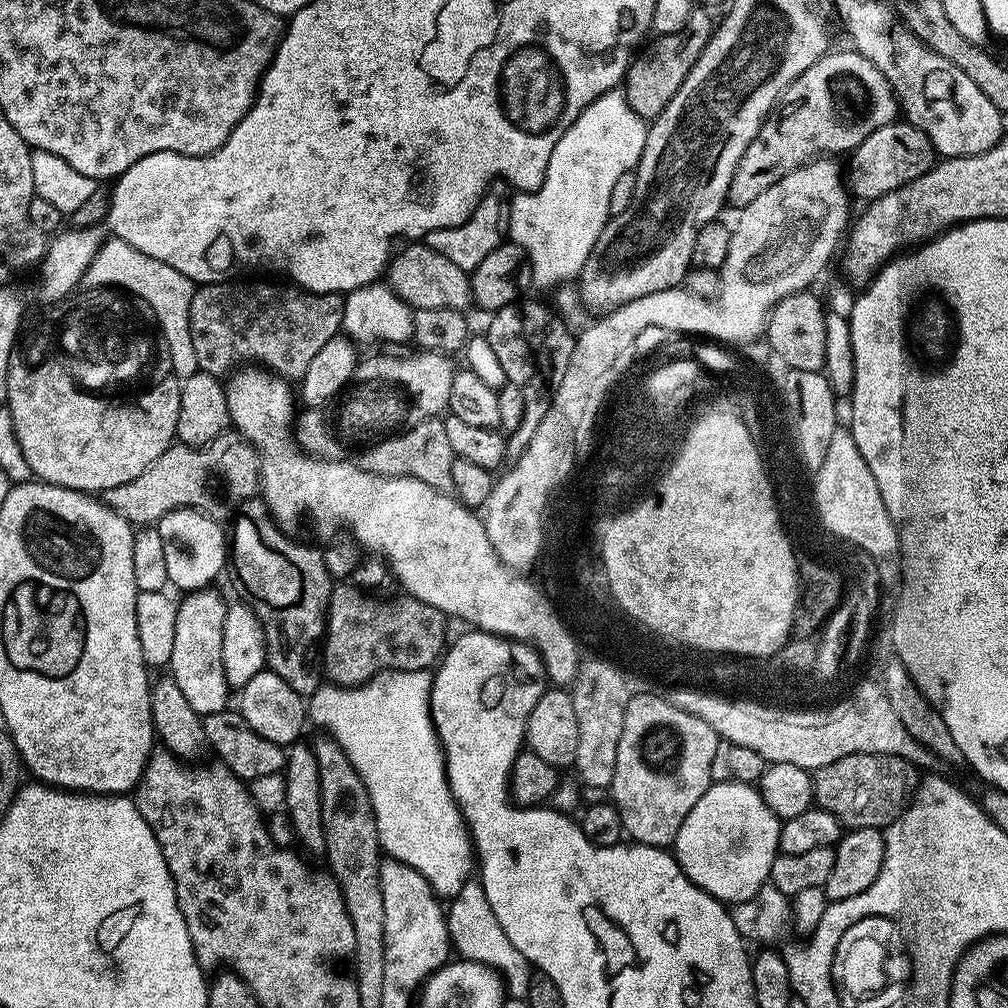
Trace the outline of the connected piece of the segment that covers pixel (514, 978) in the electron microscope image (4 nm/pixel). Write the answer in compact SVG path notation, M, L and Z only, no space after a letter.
M469 880L464 884L458 895L449 901L446 915L449 939L455 951L457 948L457 955L461 959L488 965L500 973L505 993L511 999L527 999L534 970L525 955L515 949L514 942L510 942L505 930L499 925L498 918L494 918L494 910L491 909L490 902L486 902L485 890L479 881Z

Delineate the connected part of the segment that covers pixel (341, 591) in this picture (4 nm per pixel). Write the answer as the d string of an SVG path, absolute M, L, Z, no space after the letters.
M348 586L333 587L326 611L322 672L331 683L355 688L382 672L422 672L441 659L446 648L444 631L449 624L444 613L407 594L387 604L375 600L372 597L375 595L365 594L359 587L344 587Z

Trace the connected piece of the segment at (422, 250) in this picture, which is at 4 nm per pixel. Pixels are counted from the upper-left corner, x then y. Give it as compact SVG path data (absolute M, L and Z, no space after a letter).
M408 242L403 246L405 248L397 256L395 253L388 261L386 283L409 308L413 310L417 308L425 308L426 310L458 308L464 310L467 309L467 304L471 305L473 303L472 282L469 273L463 272L458 266L454 266L454 262L450 262L450 258L442 258L442 254L430 250L427 244L423 242Z

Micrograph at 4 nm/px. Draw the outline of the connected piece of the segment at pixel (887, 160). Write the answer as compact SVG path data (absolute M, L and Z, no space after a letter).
M897 122L874 130L870 138L852 149L850 159L846 164L846 183L851 195L871 202L926 174L937 163L938 153L922 130L907 122Z

